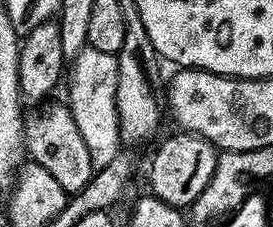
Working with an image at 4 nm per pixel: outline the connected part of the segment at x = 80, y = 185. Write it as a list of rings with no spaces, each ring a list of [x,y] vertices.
[[[61,104],[61,106],[49,106],[46,105],[44,108],[46,110],[41,110],[38,114],[30,113],[25,120],[25,148],[28,154],[28,157],[32,159],[32,161],[37,162],[43,168],[47,168],[47,172],[51,172],[51,176],[55,176],[55,180],[59,180],[59,184],[63,184],[63,188],[65,189],[66,195],[72,196],[80,192],[90,181],[93,179],[93,175],[95,173],[95,167],[93,165],[93,161],[91,160],[91,152],[87,152],[87,144],[83,144],[83,136],[79,136],[79,128],[75,125],[75,120],[71,116],[71,112],[69,111],[68,105]]]

